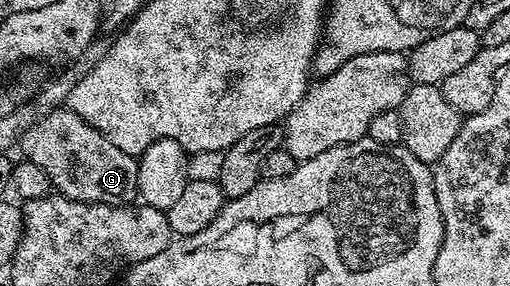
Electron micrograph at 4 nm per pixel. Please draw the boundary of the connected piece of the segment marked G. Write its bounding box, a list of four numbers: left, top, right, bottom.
[18,107,138,205]

